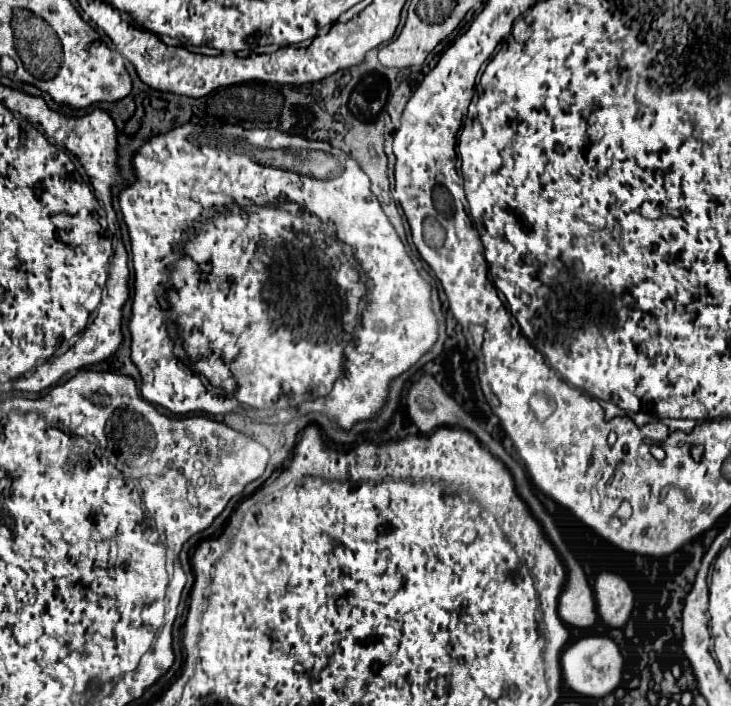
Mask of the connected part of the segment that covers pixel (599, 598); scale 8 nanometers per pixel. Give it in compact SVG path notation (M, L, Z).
M611 571L595 579L595 601L601 619L611 627L623 627L633 611L633 591L629 583Z

